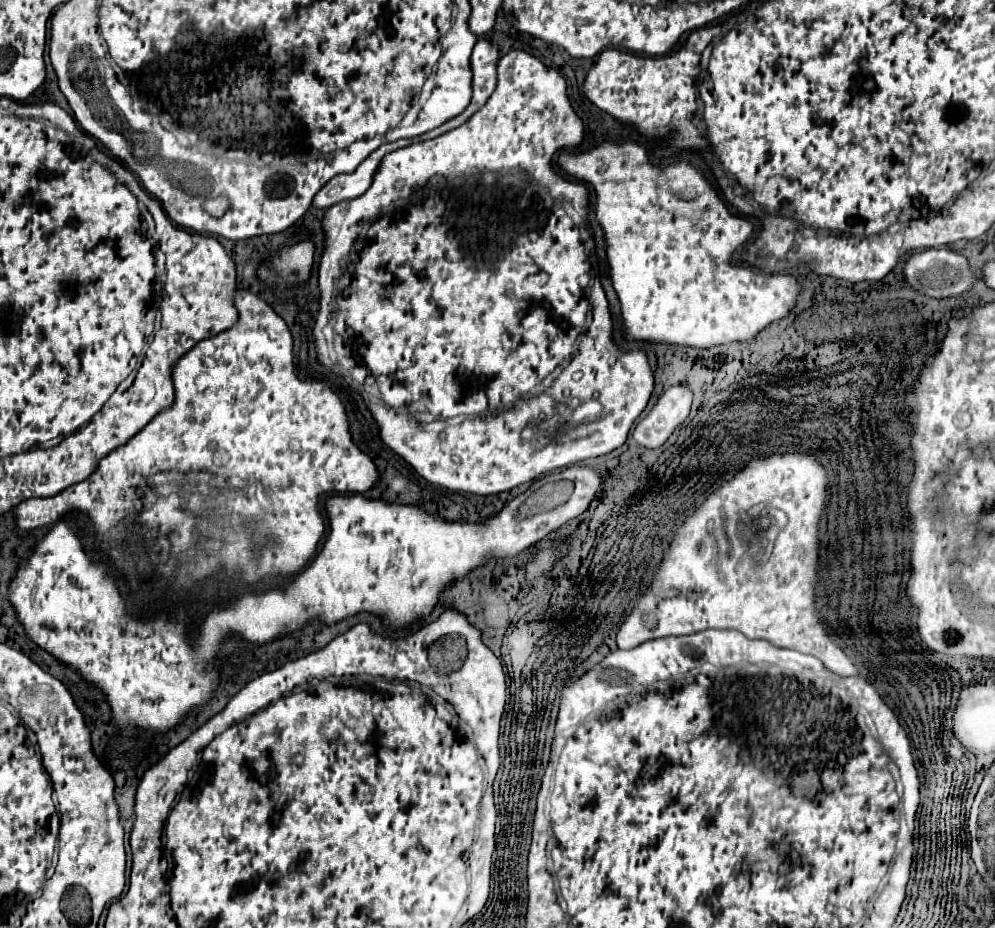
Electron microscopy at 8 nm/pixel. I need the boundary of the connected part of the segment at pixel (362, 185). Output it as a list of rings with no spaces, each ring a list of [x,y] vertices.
[[[395,141],[395,143],[387,143],[387,145],[381,145],[379,149],[375,149],[375,153],[371,153],[353,173],[349,175],[339,175],[339,177],[333,177],[317,195],[315,195],[315,201],[313,205],[319,207],[319,209],[325,209],[325,207],[331,207],[339,201],[345,201],[345,199],[353,199],[361,193],[365,193],[365,189],[369,189],[369,185],[373,183],[373,177],[383,161],[385,155],[389,155],[391,151],[399,149],[399,147],[405,147],[405,145],[411,145],[413,141]]]

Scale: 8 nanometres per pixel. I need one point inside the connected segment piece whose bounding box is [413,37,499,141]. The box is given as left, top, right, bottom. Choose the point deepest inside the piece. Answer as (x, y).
(484, 60)

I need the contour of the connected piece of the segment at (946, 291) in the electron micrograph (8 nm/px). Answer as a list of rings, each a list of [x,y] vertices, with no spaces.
[[[923,249],[923,251],[913,251],[907,259],[905,259],[905,283],[909,287],[913,287],[915,291],[927,295],[927,297],[951,297],[951,295],[959,295],[963,291],[967,291],[975,277],[967,265],[967,259],[951,249]]]

